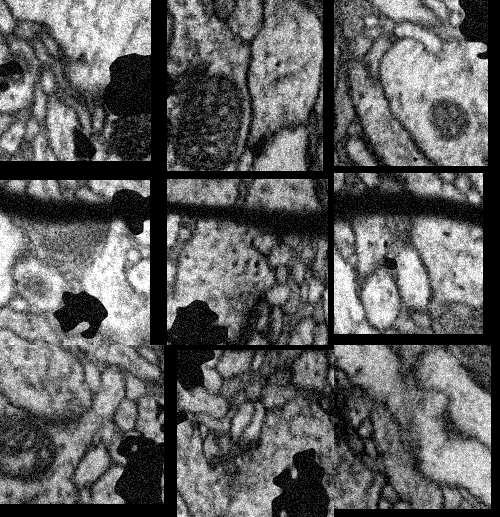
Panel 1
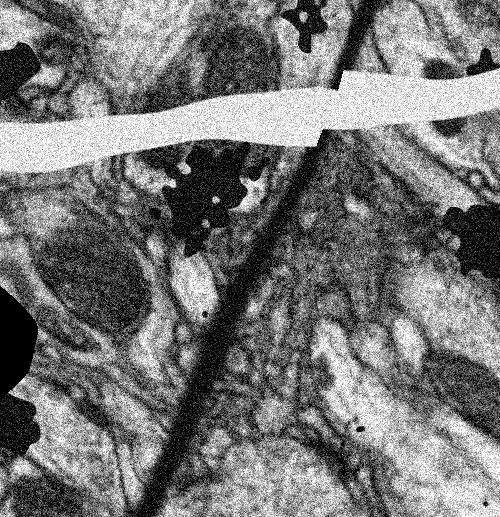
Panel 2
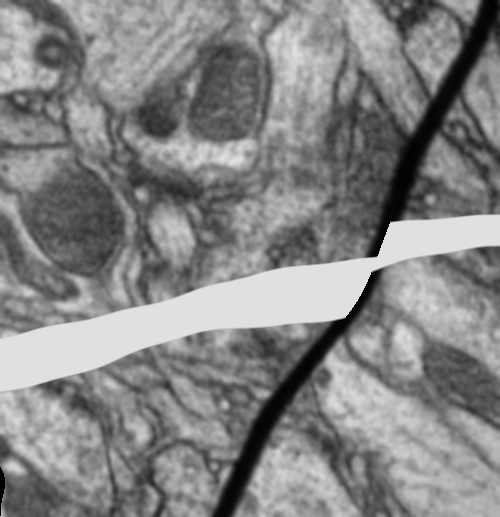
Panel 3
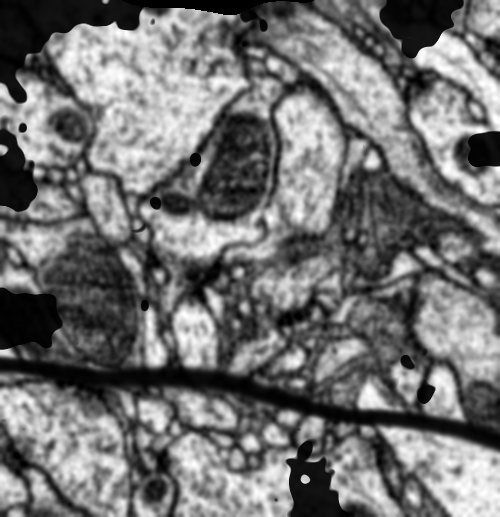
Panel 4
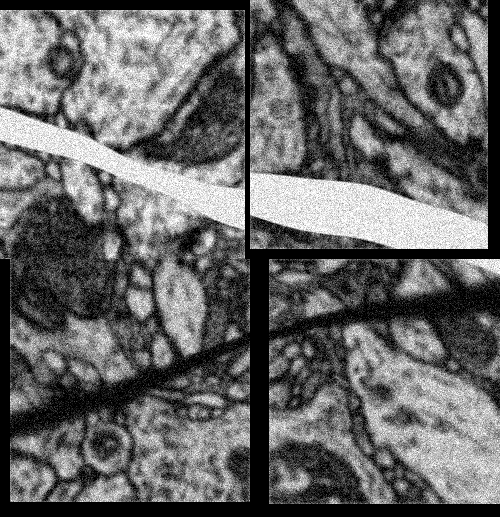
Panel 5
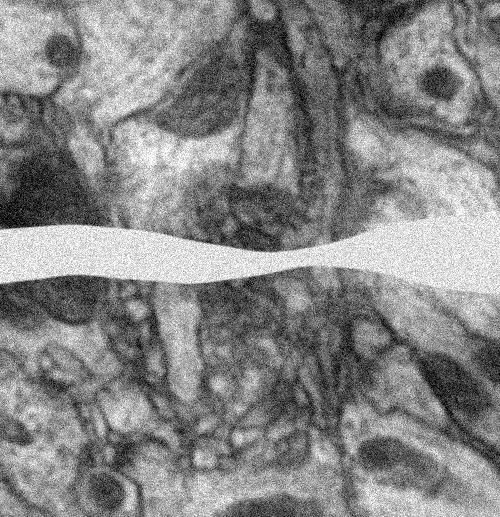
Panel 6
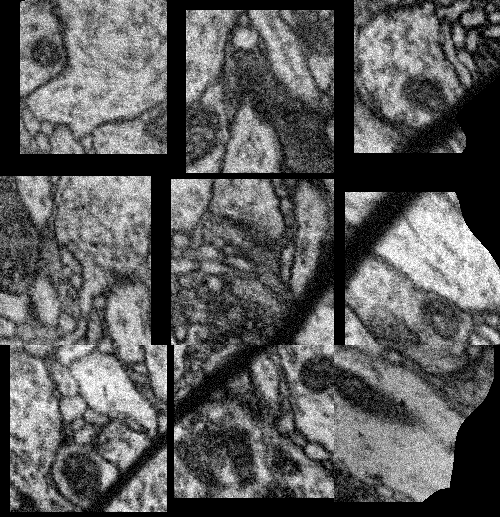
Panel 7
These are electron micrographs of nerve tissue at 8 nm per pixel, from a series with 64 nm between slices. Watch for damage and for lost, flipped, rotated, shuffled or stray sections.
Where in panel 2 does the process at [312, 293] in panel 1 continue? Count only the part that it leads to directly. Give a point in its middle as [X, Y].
[293, 370]

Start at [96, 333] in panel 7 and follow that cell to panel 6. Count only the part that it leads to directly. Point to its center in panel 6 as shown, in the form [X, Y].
[144, 327]

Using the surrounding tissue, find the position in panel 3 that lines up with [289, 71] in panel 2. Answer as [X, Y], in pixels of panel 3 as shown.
[283, 82]

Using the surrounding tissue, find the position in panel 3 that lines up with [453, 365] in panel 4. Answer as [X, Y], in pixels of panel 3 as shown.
[412, 327]

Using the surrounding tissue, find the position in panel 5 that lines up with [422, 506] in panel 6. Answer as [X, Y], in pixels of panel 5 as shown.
[430, 440]

